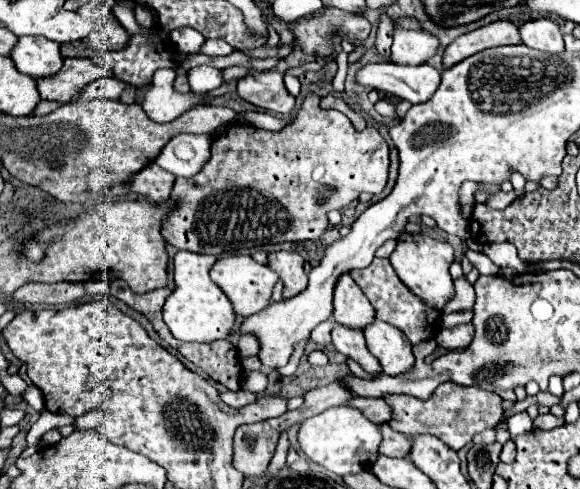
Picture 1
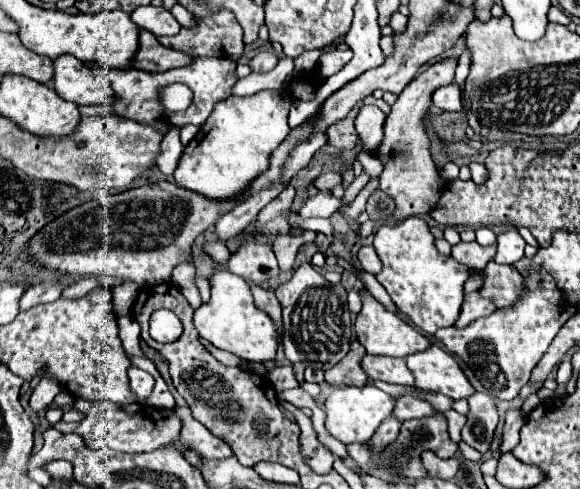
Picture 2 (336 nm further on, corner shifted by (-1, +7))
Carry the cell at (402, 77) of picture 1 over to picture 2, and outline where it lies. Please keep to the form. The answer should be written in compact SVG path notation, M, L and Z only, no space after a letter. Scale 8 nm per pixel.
M457 83L443 85L435 89L435 93L431 95L431 101L435 107L443 111L461 111L461 89Z

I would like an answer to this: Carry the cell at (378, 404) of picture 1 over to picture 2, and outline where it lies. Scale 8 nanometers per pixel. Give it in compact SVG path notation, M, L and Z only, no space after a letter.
M405 395L405 397L397 397L395 401L395 409L393 409L393 415L399 417L399 421L405 421L405 419L421 419L421 417L427 417L427 415L433 415L435 409L421 401L421 399L415 399L411 395Z

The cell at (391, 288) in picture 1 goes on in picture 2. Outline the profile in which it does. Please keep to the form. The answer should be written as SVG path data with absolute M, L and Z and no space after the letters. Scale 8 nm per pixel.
M363 245L363 247L359 247L359 251L357 251L357 259L359 259L359 263L361 263L361 267L363 267L365 271L375 273L375 275L379 273L379 269L381 269L381 261L379 261L379 257L377 257L373 245Z

